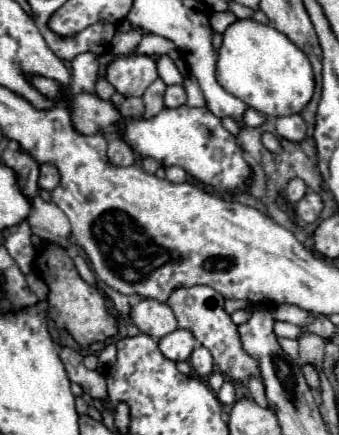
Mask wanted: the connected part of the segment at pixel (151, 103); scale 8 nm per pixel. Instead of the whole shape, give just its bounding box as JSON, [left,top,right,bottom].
[142,79,166,119]

